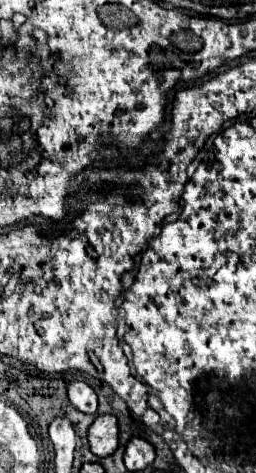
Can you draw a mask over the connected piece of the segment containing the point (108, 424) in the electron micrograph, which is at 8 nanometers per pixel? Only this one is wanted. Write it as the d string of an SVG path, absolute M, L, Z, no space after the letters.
M98 415L88 429L90 451L96 457L108 457L118 447L118 421L114 415Z

